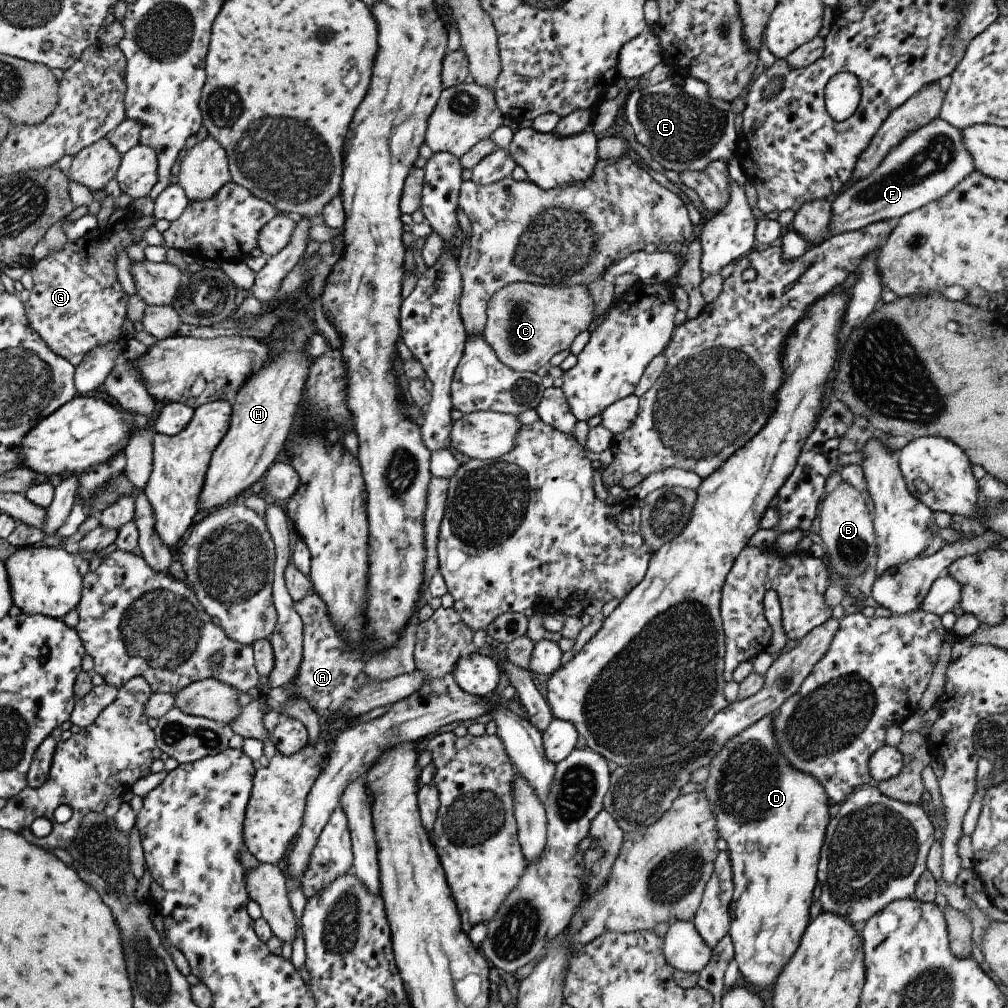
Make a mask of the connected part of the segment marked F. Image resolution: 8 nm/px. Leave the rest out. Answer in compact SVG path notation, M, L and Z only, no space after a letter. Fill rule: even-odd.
M934 118L928 124L910 133L900 144L891 148L879 167L875 168L875 171L864 180L855 181L847 190L830 199L830 236L857 231L872 223L894 222L901 215L908 214L910 211L943 197L958 186L974 169L973 160L967 148L964 148L962 132L943 120Z

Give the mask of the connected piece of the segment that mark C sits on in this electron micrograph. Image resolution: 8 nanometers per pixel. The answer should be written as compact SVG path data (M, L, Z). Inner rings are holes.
M512 283L497 290L488 301L482 340L492 348L497 361L511 371L536 370L549 363L549 359L569 349L577 334L587 331L594 320L594 301L585 285L559 287Z

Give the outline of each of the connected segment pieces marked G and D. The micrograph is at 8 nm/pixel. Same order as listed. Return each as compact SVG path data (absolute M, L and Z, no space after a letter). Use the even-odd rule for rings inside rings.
M141 215L132 221L128 218L124 228L119 231L97 228L86 237L66 241L60 250L41 258L30 269L33 288L24 303L27 323L54 354L67 360L74 368L81 363L83 356L93 351L93 348L109 344L120 344L123 348L126 340L121 335L121 326L127 320L126 304L129 296L122 291L117 281L114 261L121 250L125 251L130 244L140 242L143 233L154 223L155 219L151 215Z
M773 714L762 717L759 721L756 721L755 724L743 730L739 735L732 737L720 749L720 752L717 752L715 756L712 757L708 765L709 776L707 780L701 783L701 787L698 788L698 790L704 793L707 801L709 801L711 811L716 819L716 832L718 836L727 843L727 850L725 852L730 861L733 882L733 900L731 900L731 910L729 910L729 912L731 912L731 921L728 931L728 936L732 943L732 950L734 951L733 959L735 960L735 964L737 964L738 975L741 975L741 980L757 992L767 990L767 988L775 983L777 976L799 947L803 932L811 920L809 917L809 908L812 904L811 897L813 896L813 888L815 888L816 885L816 871L821 846L823 845L823 836L828 820L830 819L827 813L829 807L829 805L826 804L827 798L824 796L818 781L815 781L811 776L790 768L790 765L778 752L778 747L772 736L772 716Z

